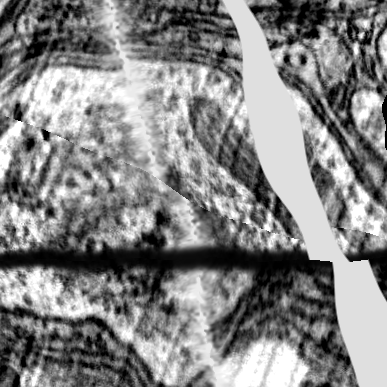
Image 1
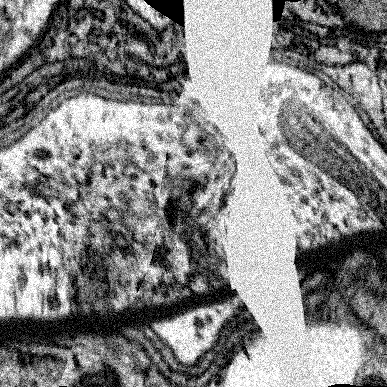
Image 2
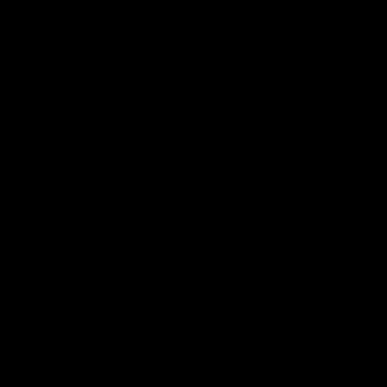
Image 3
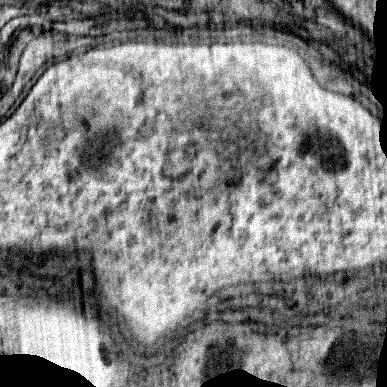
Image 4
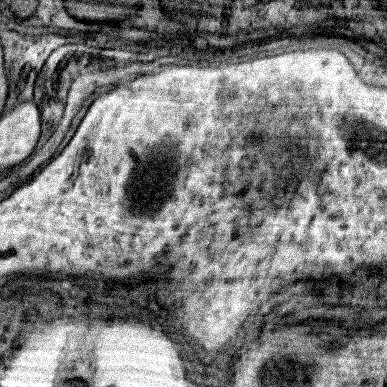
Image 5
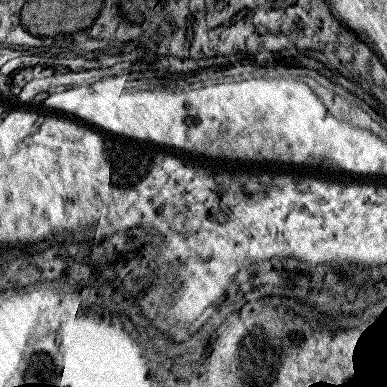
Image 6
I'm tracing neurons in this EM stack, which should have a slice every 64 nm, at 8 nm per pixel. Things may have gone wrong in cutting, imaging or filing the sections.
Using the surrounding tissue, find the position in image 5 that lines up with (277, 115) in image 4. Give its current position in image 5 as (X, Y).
(325, 118)

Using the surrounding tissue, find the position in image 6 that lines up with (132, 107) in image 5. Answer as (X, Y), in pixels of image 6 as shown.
(96, 104)

